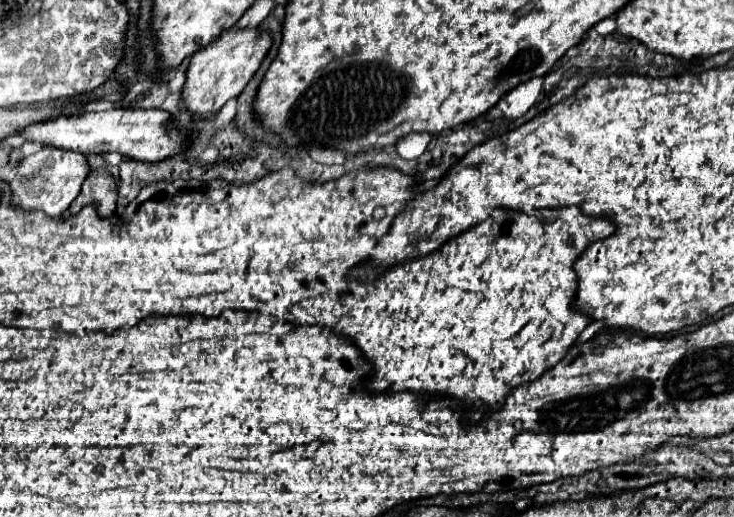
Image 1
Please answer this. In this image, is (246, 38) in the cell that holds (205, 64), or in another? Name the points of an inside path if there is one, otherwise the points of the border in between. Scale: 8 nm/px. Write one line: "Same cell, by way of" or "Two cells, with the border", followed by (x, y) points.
Same cell, by way of (204, 61), (222, 48)

